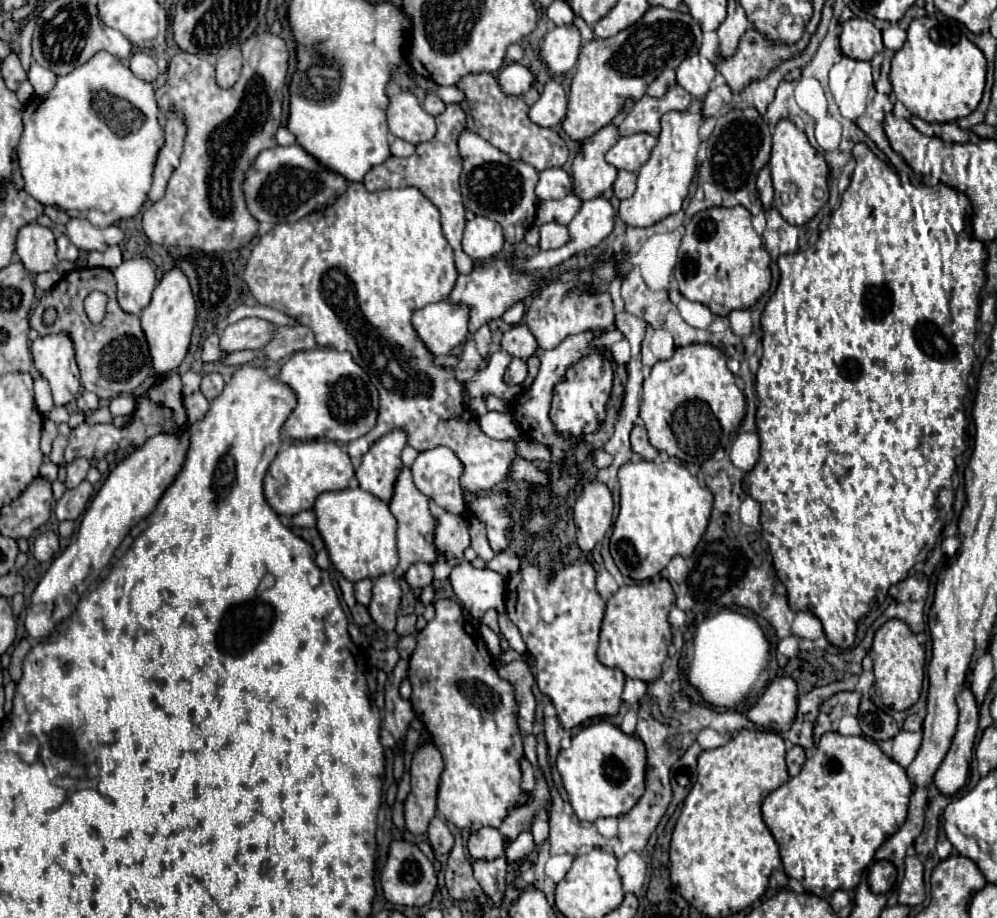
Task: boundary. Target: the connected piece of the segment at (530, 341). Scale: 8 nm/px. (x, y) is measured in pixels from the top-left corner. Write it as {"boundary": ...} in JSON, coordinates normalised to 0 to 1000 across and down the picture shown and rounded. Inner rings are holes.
{"boundary":[[[523,351],[523,353],[513,355],[513,357],[505,364],[503,377],[505,377],[505,381],[509,381],[513,388],[519,388],[519,390],[523,390],[523,392],[529,392],[531,388],[537,386],[537,381],[539,381],[539,370],[537,370],[537,366],[533,364],[533,359]]]}

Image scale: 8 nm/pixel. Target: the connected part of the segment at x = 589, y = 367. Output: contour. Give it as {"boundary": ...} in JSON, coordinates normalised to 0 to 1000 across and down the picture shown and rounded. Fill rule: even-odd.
{"boundary":[[[605,381],[585,388],[579,397],[575,397],[569,403],[567,414],[557,418],[555,423],[551,455],[557,464],[557,471],[571,473],[575,479],[583,479],[583,475],[599,471],[601,462],[605,462],[609,453],[613,423],[615,423],[615,397],[611,390],[607,390]]]}

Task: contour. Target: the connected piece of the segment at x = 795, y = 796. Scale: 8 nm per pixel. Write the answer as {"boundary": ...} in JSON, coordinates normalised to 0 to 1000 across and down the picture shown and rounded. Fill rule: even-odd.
{"boundary":[[[827,797],[815,826],[809,826],[803,841],[791,847],[765,871],[765,893],[781,919],[787,952],[801,959],[817,976],[834,976],[838,969],[860,967],[866,948],[876,939],[878,928],[894,913],[910,891],[914,852],[908,839],[884,819],[880,808],[866,802],[844,802]]]}

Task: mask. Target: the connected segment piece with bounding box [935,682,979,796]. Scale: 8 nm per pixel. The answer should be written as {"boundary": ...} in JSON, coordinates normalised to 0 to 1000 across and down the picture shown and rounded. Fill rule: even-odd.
{"boundary":[[[972,743],[960,758],[960,769],[962,769],[960,797],[948,828],[944,830],[938,843],[938,856],[946,867],[958,867],[968,856],[972,832],[976,826],[976,808],[980,800],[982,773],[976,756],[972,754]]]}

